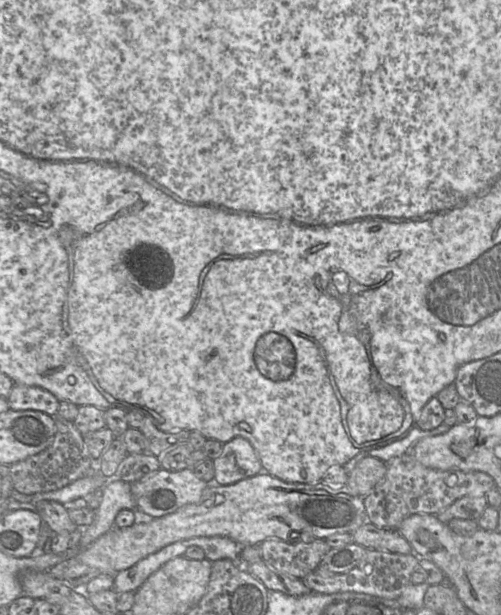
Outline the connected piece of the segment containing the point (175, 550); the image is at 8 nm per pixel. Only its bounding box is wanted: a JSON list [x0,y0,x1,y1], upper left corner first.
[113,541,190,594]

